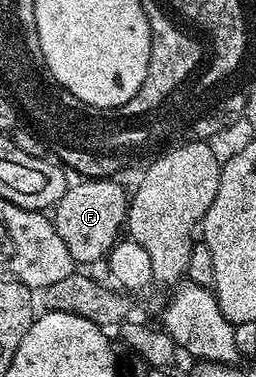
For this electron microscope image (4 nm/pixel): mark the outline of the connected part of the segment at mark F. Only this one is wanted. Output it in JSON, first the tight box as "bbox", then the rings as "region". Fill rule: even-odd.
{"bbox":[51,180,130,264],"region":[[[81,180],[78,186],[70,185],[57,202],[51,217],[53,226],[71,252],[77,264],[99,263],[122,237],[127,226],[130,195],[125,194],[121,182],[114,180],[110,186],[97,186],[92,180]]]}

